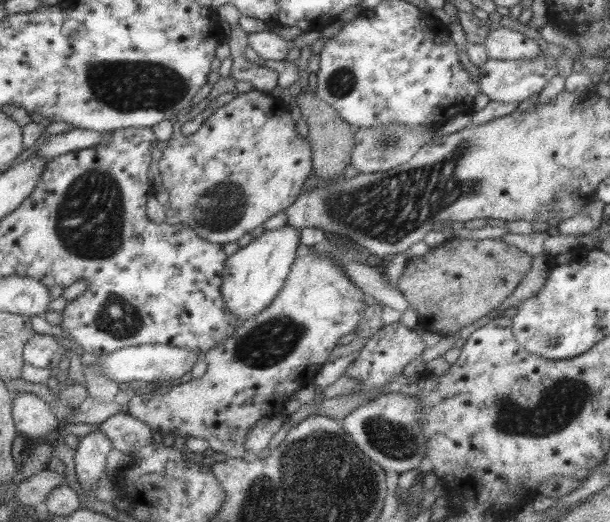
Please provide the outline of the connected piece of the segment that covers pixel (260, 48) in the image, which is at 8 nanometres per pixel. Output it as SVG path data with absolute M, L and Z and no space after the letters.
M268 30L247 33L247 45L263 60L281 61L287 59L294 49L292 40L285 40Z

